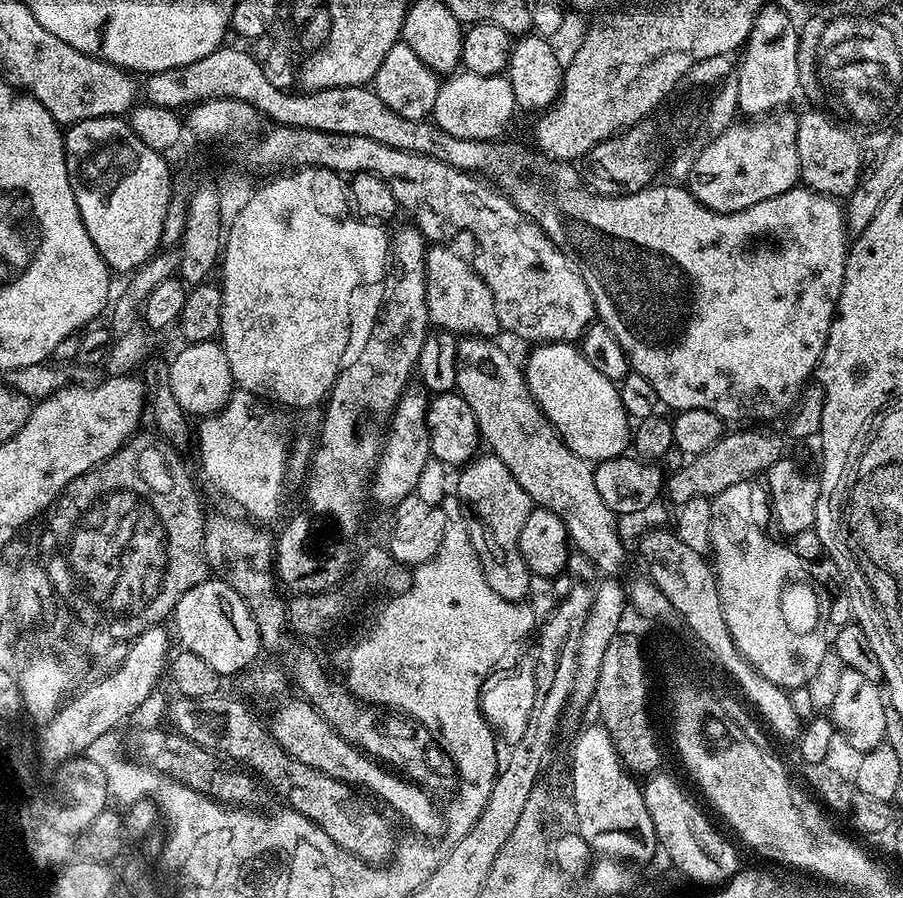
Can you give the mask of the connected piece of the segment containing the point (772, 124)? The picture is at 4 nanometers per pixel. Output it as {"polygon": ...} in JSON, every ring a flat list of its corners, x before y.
{"polygon":[[781,110,744,122,748,124,730,125,698,155,686,181,688,191,710,210,737,212,797,187,801,183,797,117,792,110]]}

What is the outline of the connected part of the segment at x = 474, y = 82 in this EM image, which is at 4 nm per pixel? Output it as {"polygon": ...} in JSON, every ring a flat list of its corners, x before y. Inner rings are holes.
{"polygon":[[460,70,441,83,431,119,454,138,495,141,503,137,500,135,507,130,515,112,518,112,518,105,507,75,487,76]]}

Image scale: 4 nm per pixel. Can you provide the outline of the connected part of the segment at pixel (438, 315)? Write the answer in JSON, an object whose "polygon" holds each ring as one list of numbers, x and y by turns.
{"polygon":[[444,242,429,247,426,254,426,306,429,321,437,329,455,332,457,337,496,338,501,335,498,310,494,310,494,294,490,294,490,286,482,282,467,255,459,256]]}

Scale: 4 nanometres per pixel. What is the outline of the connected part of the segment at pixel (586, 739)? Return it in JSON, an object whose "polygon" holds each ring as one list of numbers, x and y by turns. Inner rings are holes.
{"polygon":[[593,722,589,728,584,728,577,734,576,741,572,744,572,780,570,776,574,828,586,838,593,853,615,856,625,862,637,862,636,860,648,860,658,852,654,821,650,818,650,810,646,810,643,787,638,780,636,784,636,780,637,777,621,762,618,750,603,724]]}

